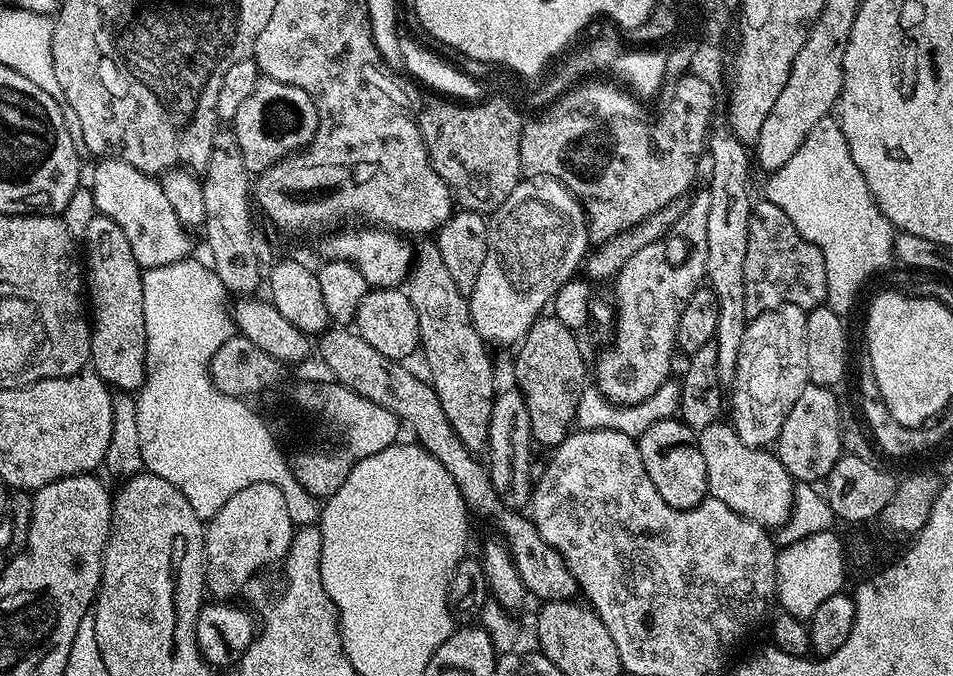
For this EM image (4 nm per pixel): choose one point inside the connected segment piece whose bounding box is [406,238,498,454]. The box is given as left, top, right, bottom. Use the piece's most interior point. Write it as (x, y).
(461, 370)

